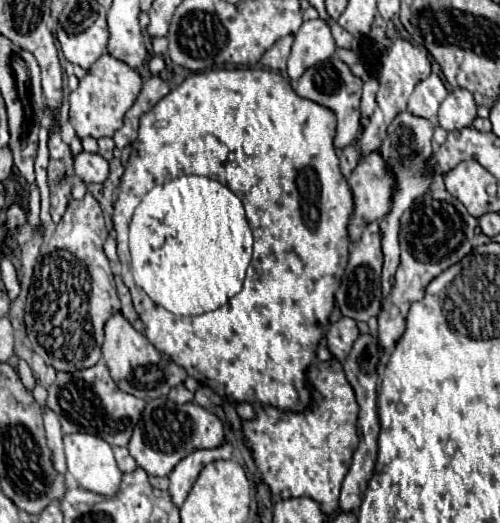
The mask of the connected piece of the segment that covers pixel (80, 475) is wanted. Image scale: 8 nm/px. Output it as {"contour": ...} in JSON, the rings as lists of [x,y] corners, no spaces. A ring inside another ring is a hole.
{"contour":[[[72,433],[72,435],[64,435],[64,451],[66,451],[66,459],[68,459],[68,471],[70,475],[78,481],[80,487],[104,495],[104,497],[112,497],[118,491],[118,485],[122,481],[122,471],[118,469],[116,461],[114,461],[114,453],[112,447],[96,437],[96,435],[88,435],[88,433]]]}

